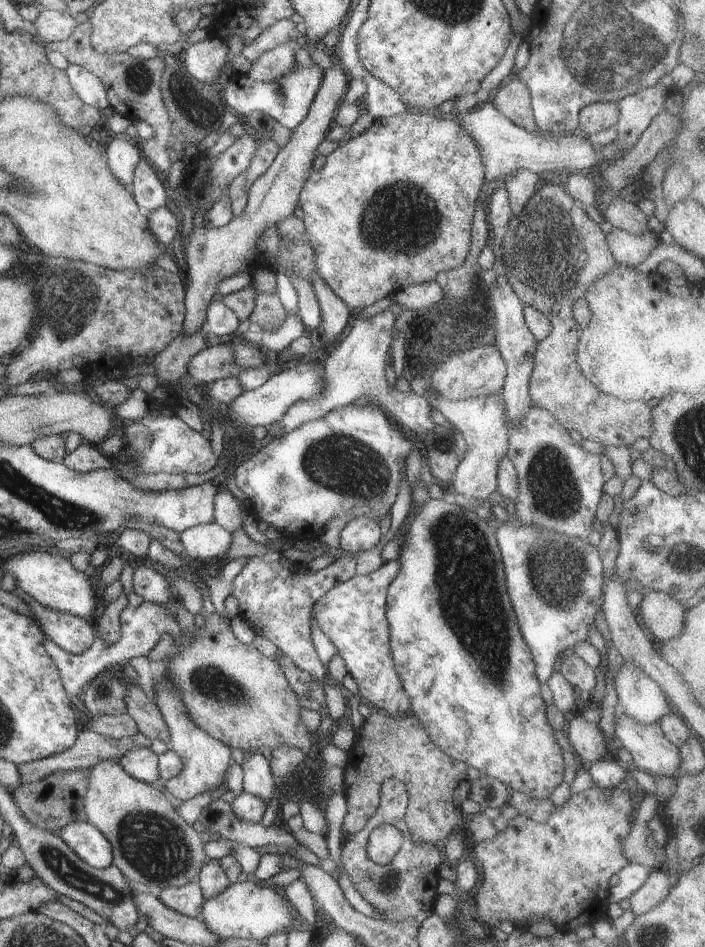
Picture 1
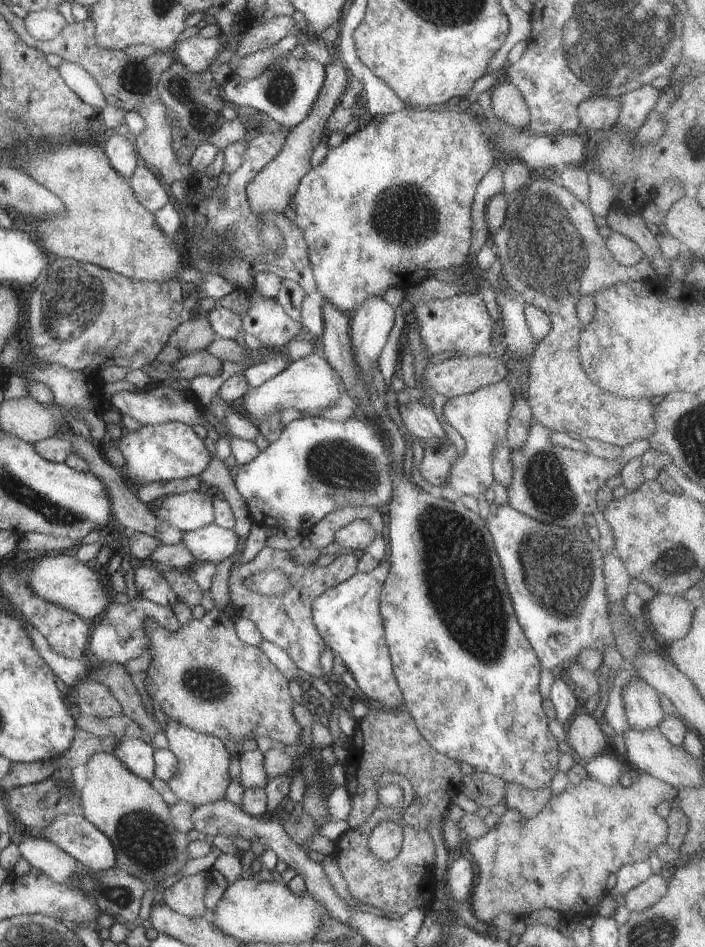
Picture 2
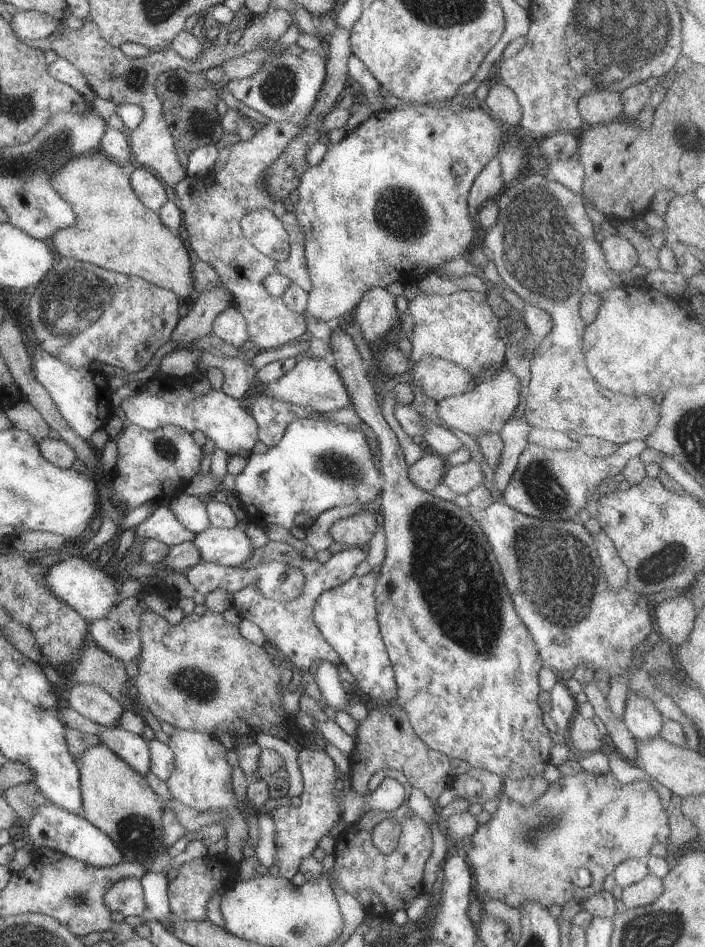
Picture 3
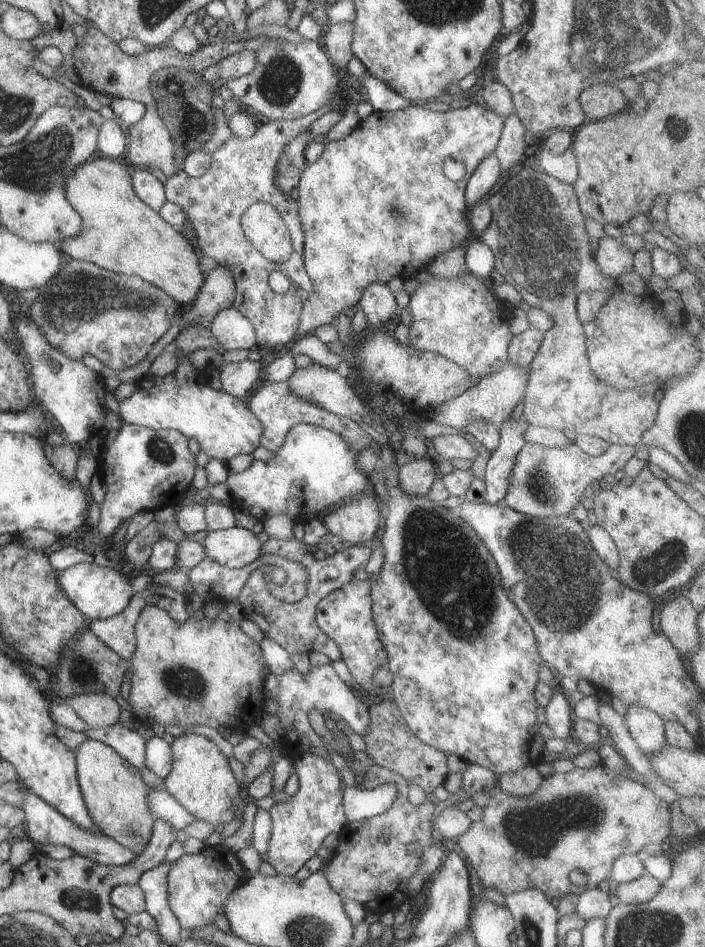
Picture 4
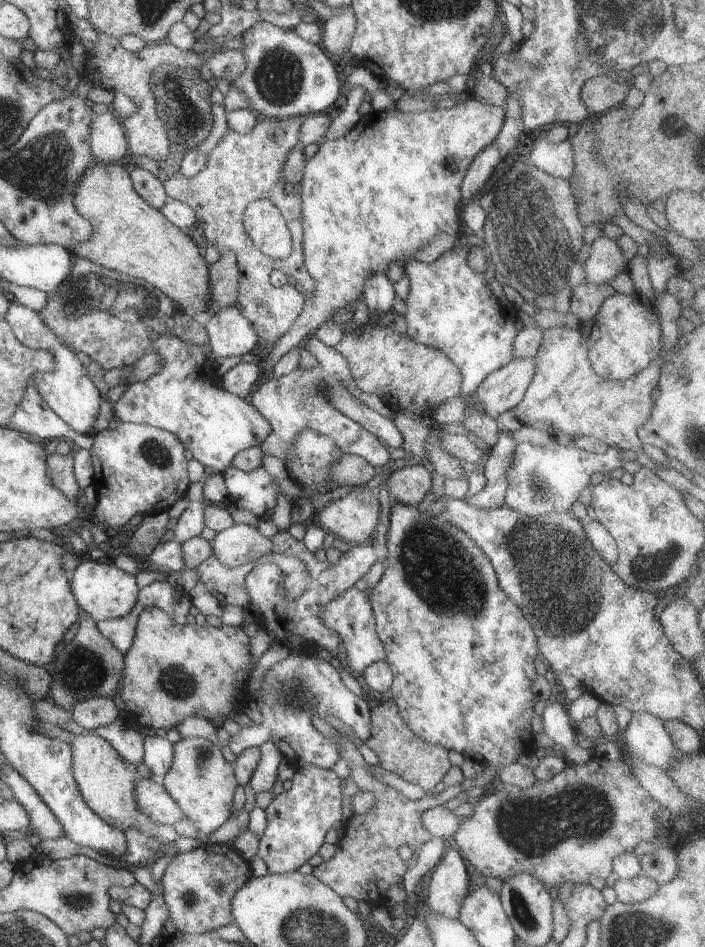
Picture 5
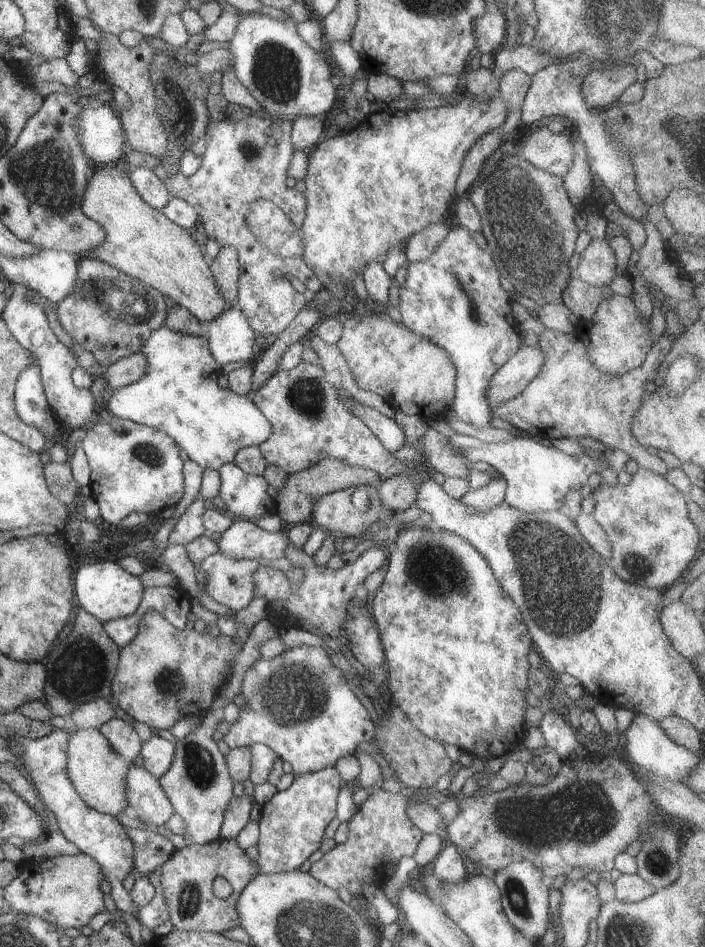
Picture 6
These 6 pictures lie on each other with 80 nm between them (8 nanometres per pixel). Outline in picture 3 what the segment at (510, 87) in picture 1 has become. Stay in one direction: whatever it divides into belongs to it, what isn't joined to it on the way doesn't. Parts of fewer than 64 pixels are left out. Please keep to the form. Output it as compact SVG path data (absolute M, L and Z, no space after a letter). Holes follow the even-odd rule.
M492 79L484 100L486 110L506 127L519 128L522 112L516 94L501 82Z

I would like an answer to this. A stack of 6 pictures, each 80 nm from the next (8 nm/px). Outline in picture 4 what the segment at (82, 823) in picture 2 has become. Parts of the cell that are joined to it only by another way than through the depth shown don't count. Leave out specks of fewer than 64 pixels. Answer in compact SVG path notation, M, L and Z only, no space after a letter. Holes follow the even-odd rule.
M20 779L18 780L18 784L20 784L22 792L24 792L22 808L25 813L25 822L28 823L28 836L30 836L30 840L43 845L67 846L74 850L79 856L86 856L86 858L90 858L90 860L94 860L94 862L98 862L98 864L104 864L104 866L128 864L128 862L132 862L132 860L138 856L138 854L132 852L130 848L121 846L118 842L115 842L103 833L92 834L92 832L90 832L90 834L88 834L88 832L82 830L80 826L76 828L74 824L68 822L66 816L62 816L60 812L54 809L54 806L50 806L50 804L44 802L42 798L36 796Z

